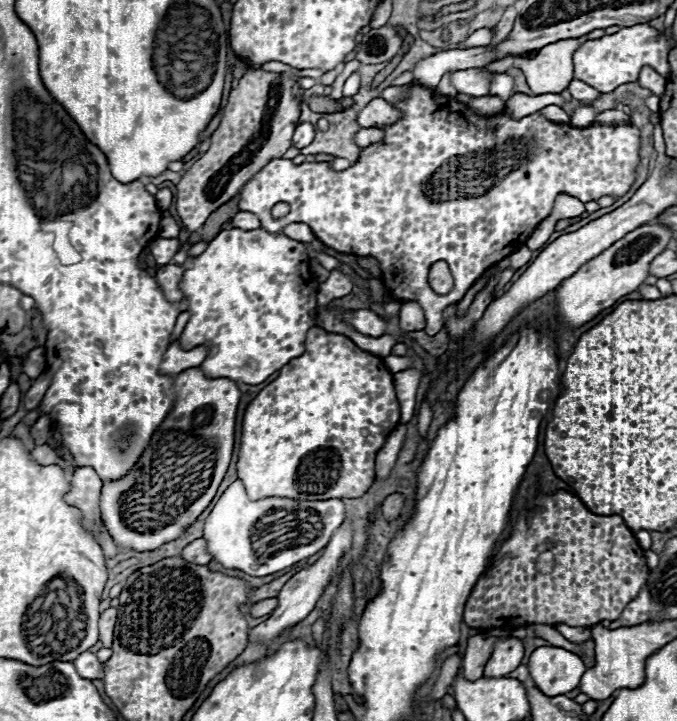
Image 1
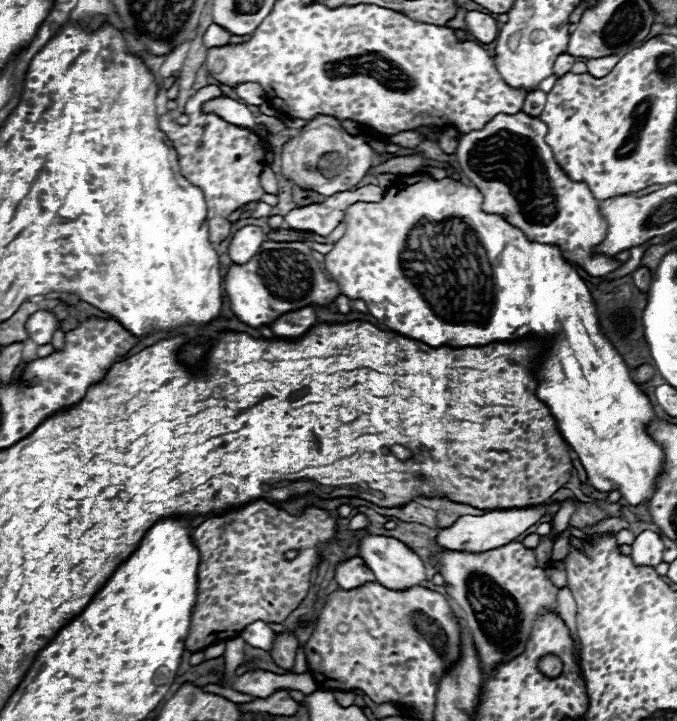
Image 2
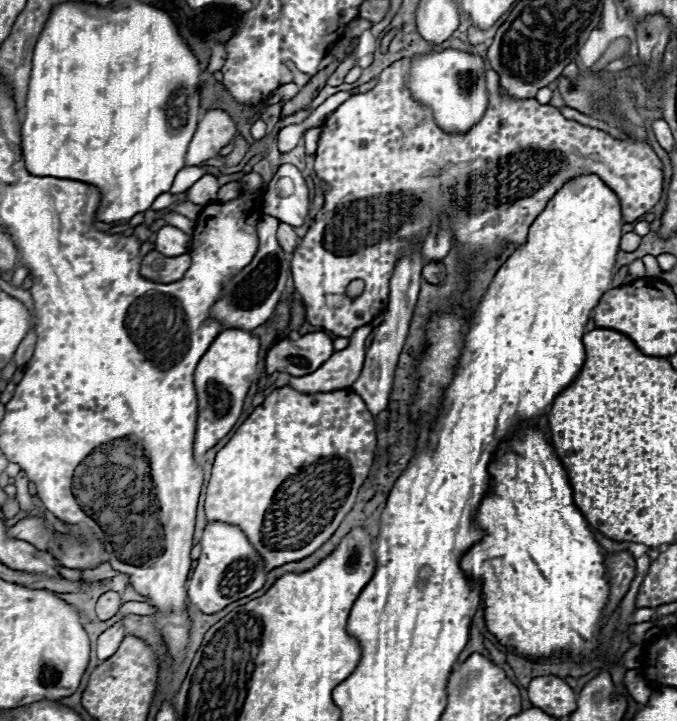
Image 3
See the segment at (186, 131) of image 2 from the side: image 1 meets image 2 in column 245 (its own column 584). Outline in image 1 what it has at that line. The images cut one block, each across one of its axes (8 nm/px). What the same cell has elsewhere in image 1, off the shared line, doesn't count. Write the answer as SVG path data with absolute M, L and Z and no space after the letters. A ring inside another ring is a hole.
M412 82L410 94L392 106L402 118L382 126L386 132L384 140L366 146L354 166L334 172L326 162L304 162L296 166L292 160L276 158L244 186L238 208L260 216L262 228L272 234L282 234L292 222L304 222L324 246L342 254L378 260L386 292L394 300L418 302L422 306L428 336L442 330L442 310L446 306L456 304L490 266L526 244L536 226L550 216L558 194L574 196L584 204L602 196L620 198L636 180L640 162L640 130L636 126L592 124L588 128L574 128L570 124L550 122L540 112L520 120L512 120L504 112L486 118L456 98L424 88L420 82ZM276 202L288 202L290 214L274 220L270 210ZM438 260L446 260L454 276L450 296L440 296L428 286L428 270Z

